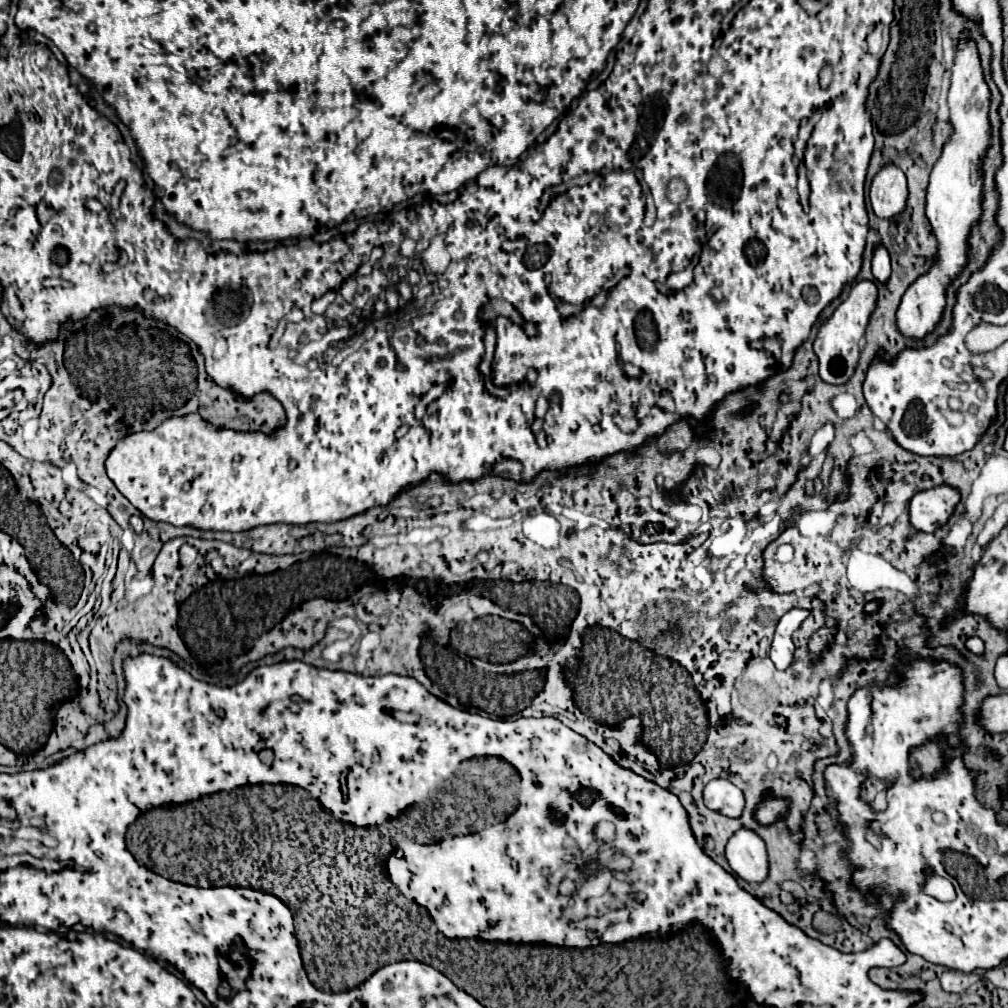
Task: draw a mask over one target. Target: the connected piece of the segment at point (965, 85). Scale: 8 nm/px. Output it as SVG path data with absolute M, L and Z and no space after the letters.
M962 30L950 68L950 86L946 100L950 110L948 122L952 126L952 134L946 140L942 154L930 172L930 186L926 194L926 216L934 228L938 242L948 242L948 246L938 246L934 268L926 272L926 276L918 276L918 280L910 284L900 300L896 324L898 330L908 338L922 340L928 332L934 332L946 308L946 288L960 276L960 272L968 264L970 232L974 226L980 224L982 218L982 160L986 150L990 148L990 98L992 96L984 80L976 42L968 36L968 30Z

